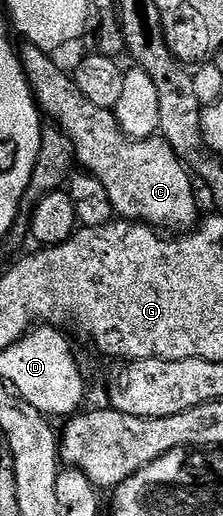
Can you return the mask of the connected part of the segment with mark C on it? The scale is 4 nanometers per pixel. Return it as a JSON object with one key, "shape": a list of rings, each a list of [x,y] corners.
{"shape":[[[27,44],[19,47],[18,57],[22,72],[28,77],[31,97],[35,98],[36,105],[68,138],[74,147],[74,158],[79,169],[86,174],[93,174],[102,182],[102,188],[110,196],[113,211],[121,219],[129,222],[143,222],[145,226],[163,228],[168,232],[188,232],[201,221],[202,213],[196,207],[196,194],[192,191],[193,175],[189,167],[180,161],[180,157],[170,148],[165,138],[153,136],[150,138],[134,139],[120,131],[120,125],[112,110],[98,108],[98,104],[90,104],[86,96],[78,88],[75,77],[68,74],[55,62],[55,57],[49,56],[46,51],[37,46]]]}

